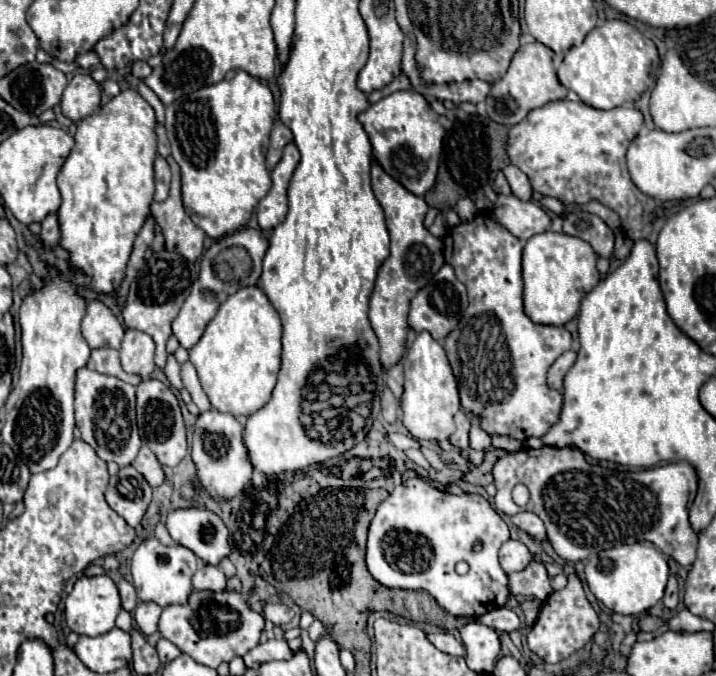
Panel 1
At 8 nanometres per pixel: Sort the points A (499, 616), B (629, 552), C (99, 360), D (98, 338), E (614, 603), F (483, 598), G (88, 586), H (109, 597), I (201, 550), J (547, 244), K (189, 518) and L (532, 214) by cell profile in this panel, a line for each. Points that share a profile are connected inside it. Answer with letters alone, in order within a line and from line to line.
A
B E
C
D
F
G H
I K
J
L

